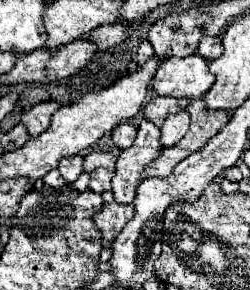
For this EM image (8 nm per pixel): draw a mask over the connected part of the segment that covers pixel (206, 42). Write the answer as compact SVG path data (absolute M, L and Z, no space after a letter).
M219 36L203 38L199 42L199 48L197 48L197 54L203 56L205 60L215 60L215 58L221 56L221 52L223 52L223 46L221 46L221 38Z

